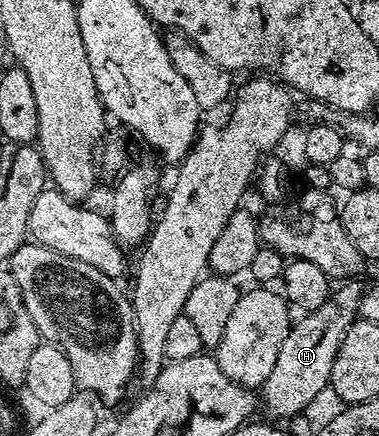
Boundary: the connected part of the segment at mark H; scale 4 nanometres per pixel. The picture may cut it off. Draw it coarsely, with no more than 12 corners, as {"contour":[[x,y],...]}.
{"contour":[[342,281],[292,322],[259,401],[305,413],[326,392],[363,292]]}

